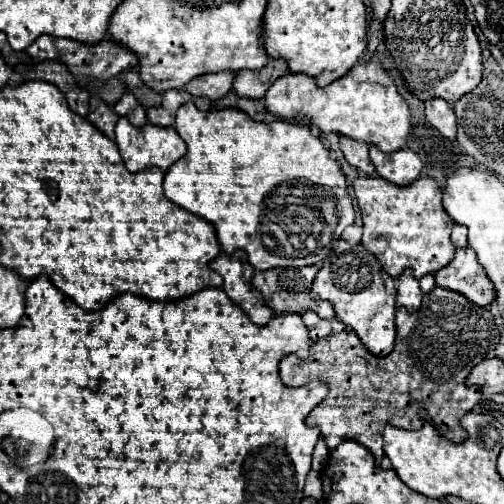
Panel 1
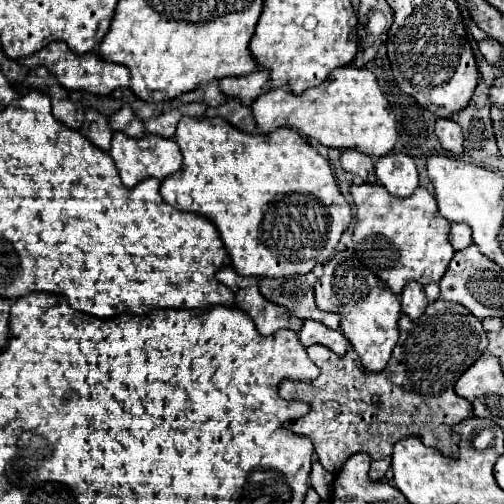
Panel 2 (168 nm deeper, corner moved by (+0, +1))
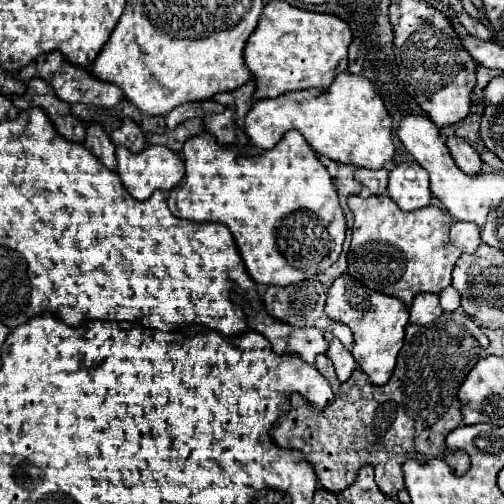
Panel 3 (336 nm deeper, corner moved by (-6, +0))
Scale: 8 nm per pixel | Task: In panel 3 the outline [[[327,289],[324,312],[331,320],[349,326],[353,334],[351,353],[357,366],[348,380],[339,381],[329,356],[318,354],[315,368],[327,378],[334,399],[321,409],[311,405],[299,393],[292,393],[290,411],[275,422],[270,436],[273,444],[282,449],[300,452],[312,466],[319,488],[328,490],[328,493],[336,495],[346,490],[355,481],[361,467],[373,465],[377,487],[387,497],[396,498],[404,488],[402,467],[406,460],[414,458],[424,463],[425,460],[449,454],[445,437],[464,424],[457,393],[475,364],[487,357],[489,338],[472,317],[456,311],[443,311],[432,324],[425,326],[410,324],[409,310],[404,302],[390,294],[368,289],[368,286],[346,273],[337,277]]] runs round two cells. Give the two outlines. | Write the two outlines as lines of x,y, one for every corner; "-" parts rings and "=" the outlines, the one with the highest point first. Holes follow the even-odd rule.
346,273
337,277
327,289
325,314
331,320
349,326
353,334
351,353
356,365
367,374
373,384
385,385
395,369
404,343
405,328
410,324
408,307
390,294
368,289
368,286
=
445,312
432,324
425,326
408,324
405,328
404,343
399,351
395,369
389,381
383,386
376,386
367,374
356,366
352,376
346,381
339,381
333,362
326,354
318,354
315,368
331,385
334,399
325,407
318,408
310,404
299,393
290,397
291,409
282,415
271,428
273,444
282,449
296,449
312,466
320,489
328,490
335,495
355,481
358,470
365,465
373,465
374,479
377,487
387,497
396,498
404,488
403,463
410,458
424,463
434,457
447,456
449,448
445,446
445,437
451,430
464,424
461,403
457,393
467,374
475,364
487,357
489,338
482,328
469,315
459,312

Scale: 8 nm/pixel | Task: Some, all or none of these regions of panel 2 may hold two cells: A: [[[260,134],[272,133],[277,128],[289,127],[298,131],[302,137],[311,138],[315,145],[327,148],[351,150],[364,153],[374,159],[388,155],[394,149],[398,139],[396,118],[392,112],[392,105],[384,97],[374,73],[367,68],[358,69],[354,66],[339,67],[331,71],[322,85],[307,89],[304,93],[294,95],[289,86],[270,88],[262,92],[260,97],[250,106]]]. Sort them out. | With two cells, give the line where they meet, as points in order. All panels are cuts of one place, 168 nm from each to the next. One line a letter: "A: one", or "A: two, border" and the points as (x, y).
A: one

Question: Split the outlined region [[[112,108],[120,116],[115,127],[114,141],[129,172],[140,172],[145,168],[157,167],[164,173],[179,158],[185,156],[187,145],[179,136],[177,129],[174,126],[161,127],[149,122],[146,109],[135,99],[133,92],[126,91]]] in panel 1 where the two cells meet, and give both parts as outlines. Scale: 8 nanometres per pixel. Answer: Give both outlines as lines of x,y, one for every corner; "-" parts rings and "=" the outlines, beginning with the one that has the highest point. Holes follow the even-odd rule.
126,91
112,108
118,116
129,119
133,126
140,127
148,121
146,109
135,99
133,92
=
121,116
115,127
115,135
114,141
119,147
123,163
132,173
152,167
160,168
163,173
167,172
187,152
187,145
174,126
161,127
147,121
145,125
138,127
133,126
125,116

